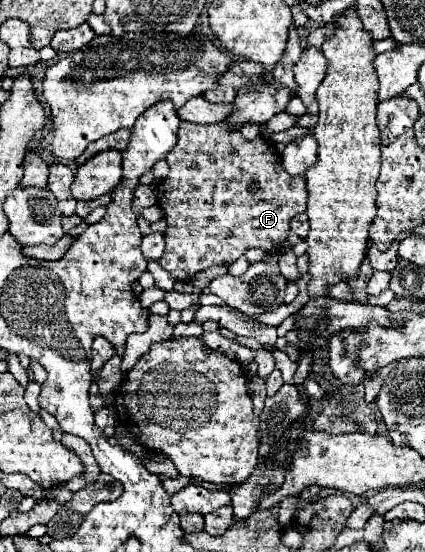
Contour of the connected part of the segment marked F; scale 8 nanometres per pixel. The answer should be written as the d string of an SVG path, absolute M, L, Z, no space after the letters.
M181 121L177 145L167 153L169 177L157 187L157 203L165 213L165 253L159 265L171 273L175 281L189 281L195 273L213 267L229 265L247 249L257 247L273 253L289 235L289 223L295 215L307 209L307 189L301 177L289 177L279 163L279 153L265 137L245 141L239 131L229 131L225 123L195 125Z

